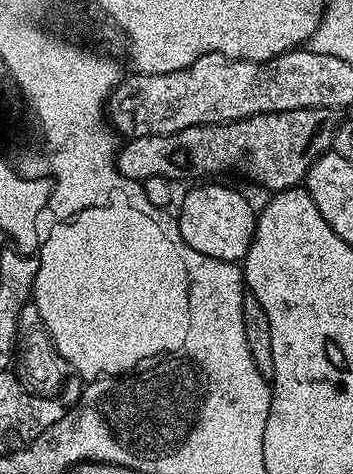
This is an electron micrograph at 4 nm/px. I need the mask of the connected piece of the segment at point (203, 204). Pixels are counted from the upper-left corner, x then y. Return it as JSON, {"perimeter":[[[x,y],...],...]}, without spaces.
{"perimeter":[[[196,183],[192,190],[180,201],[180,218],[174,221],[179,232],[188,247],[202,255],[210,256],[211,259],[230,261],[235,263],[243,262],[244,256],[252,242],[252,236],[256,230],[257,210],[236,189],[228,185],[208,185],[212,183]]]}

